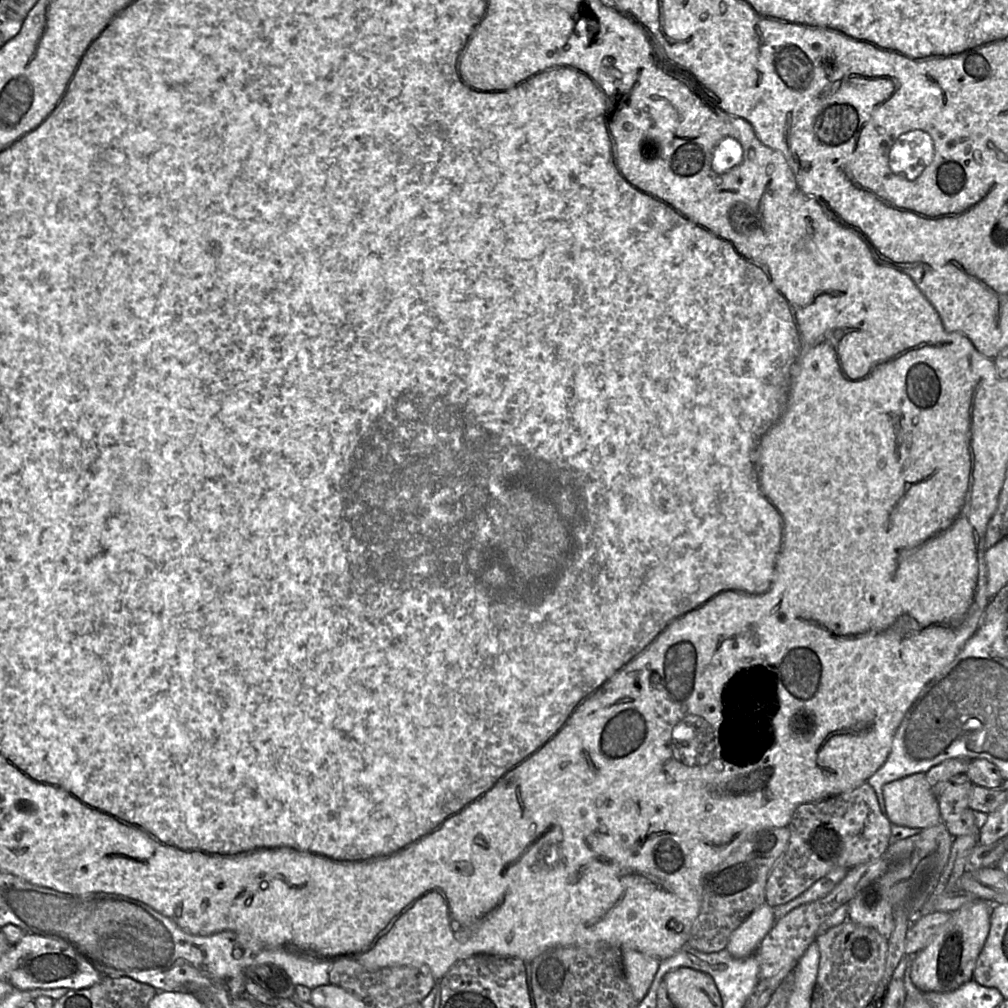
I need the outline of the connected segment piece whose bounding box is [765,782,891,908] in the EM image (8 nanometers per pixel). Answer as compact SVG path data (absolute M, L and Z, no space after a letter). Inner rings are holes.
M866 782L856 789L797 807L790 823L788 846L774 864L765 886L766 903L772 908L787 903L837 867L848 870L882 857L891 844L891 823L881 812L874 789Z

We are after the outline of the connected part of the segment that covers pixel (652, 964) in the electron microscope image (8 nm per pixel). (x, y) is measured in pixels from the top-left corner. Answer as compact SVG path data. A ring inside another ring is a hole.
M622 949L625 976L634 998L640 1003L648 992L660 960L633 949Z

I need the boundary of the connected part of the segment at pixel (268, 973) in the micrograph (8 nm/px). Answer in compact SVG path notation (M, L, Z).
M252 965L246 969L245 976L277 998L289 999L295 993L295 985L290 977L276 965Z

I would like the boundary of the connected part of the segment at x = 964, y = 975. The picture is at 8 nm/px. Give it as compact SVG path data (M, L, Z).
M977 899L952 912L932 941L910 962L910 977L922 992L949 992L973 979L973 971L990 930L993 904Z

